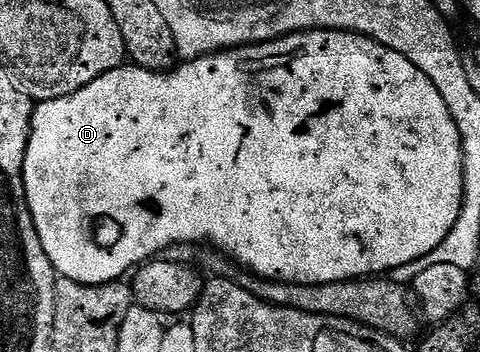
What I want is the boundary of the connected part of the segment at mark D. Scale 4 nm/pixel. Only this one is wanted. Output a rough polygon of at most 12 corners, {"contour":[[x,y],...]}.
{"contour":[[304,30],[32,111],[57,275],[171,246],[334,284],[427,259],[458,124]]}

